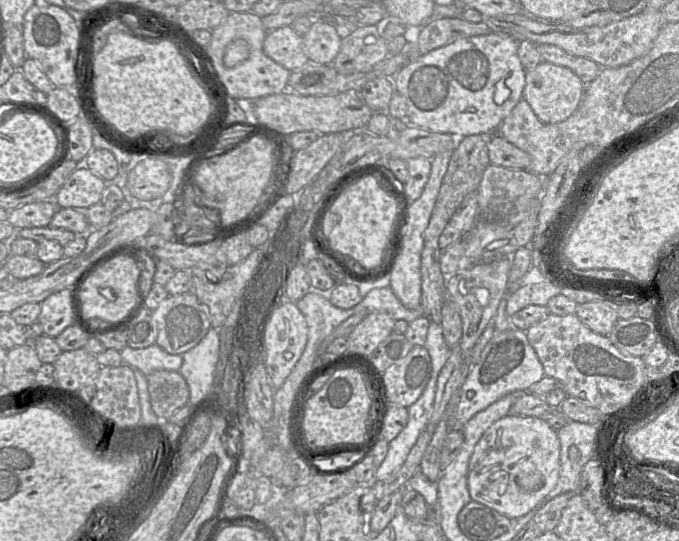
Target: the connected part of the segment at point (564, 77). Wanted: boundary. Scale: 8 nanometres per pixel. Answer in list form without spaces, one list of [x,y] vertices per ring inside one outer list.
[[[544,61],[534,69],[528,70],[525,78],[526,85],[522,98],[544,124],[560,123],[573,115],[580,105],[586,86],[569,68]]]

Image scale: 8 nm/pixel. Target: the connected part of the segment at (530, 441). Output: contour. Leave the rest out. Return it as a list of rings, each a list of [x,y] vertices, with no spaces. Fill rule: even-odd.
[[[507,415],[493,423],[474,447],[467,486],[472,501],[510,519],[530,512],[556,486],[560,470],[557,431],[542,418]]]

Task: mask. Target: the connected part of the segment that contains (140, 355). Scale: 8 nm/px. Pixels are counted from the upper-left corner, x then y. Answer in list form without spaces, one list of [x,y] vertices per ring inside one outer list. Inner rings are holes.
[[[156,343],[142,349],[127,346],[120,354],[124,365],[138,368],[145,376],[158,370],[178,372],[183,364],[182,355],[169,354]]]

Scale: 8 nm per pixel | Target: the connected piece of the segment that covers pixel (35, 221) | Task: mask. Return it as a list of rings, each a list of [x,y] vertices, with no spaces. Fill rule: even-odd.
[[[54,199],[38,201],[20,206],[8,212],[7,222],[16,230],[24,228],[46,227],[57,212]]]

